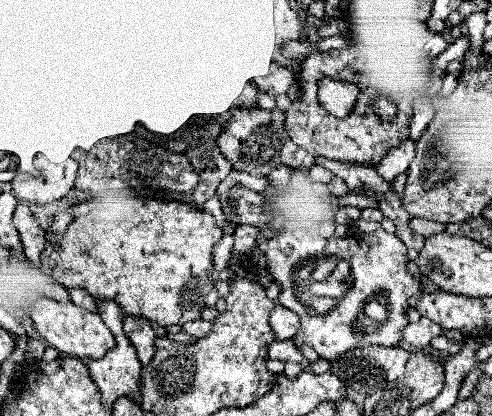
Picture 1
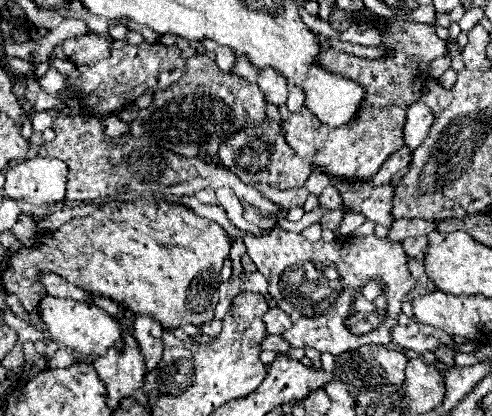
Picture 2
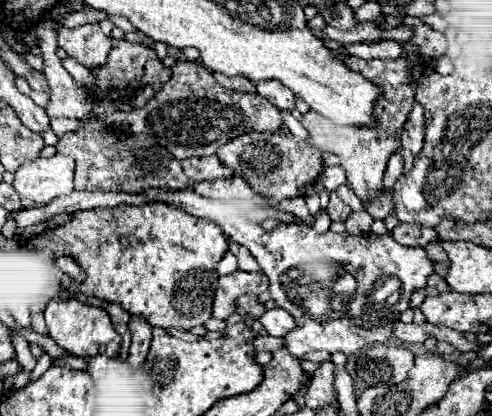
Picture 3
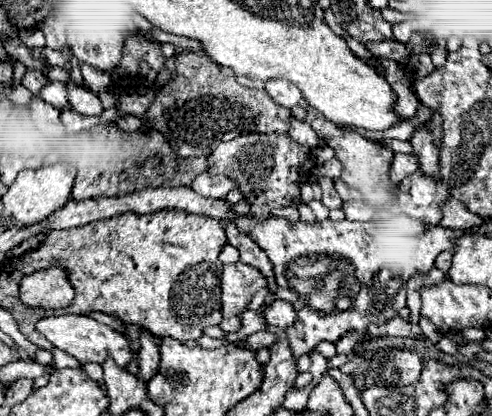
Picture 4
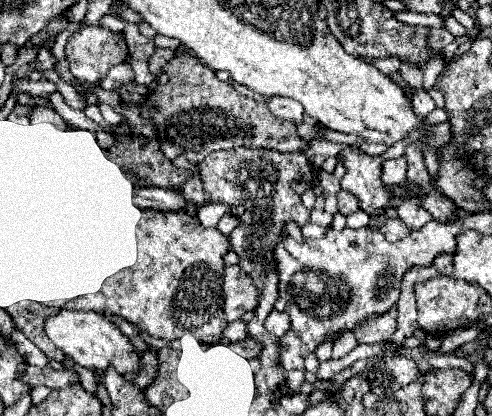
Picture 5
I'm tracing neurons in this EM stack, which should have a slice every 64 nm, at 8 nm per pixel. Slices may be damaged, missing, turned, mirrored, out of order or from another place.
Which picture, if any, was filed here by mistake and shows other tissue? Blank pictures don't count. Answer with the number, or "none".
none

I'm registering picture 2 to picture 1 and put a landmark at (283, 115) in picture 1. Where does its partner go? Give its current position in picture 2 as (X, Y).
(280, 117)

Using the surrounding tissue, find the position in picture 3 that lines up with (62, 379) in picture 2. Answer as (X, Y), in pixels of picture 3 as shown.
(51, 379)

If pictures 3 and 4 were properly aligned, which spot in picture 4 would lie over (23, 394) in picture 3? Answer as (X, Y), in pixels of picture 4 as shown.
(30, 394)

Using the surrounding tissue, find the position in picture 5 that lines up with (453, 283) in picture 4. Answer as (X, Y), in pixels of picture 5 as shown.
(449, 283)

